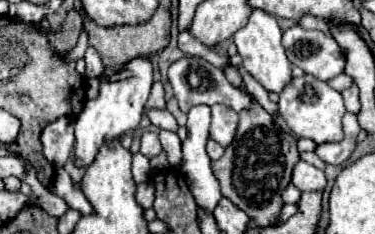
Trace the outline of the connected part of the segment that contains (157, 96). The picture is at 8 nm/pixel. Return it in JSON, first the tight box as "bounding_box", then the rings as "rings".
{"bounding_box":[145,81,165,111],"rings":[[[159,81],[153,83],[153,89],[151,89],[151,95],[147,99],[147,105],[145,105],[147,111],[151,109],[165,109],[165,97],[163,97],[163,85]]]}

